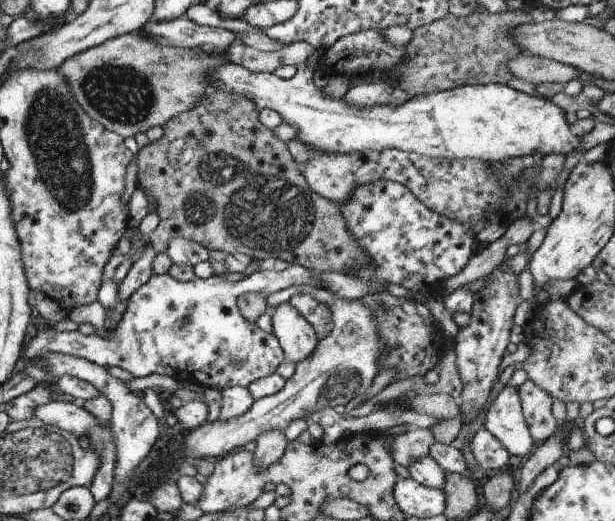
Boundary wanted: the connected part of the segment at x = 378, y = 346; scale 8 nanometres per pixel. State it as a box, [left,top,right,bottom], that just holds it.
[180,286,386,462]

